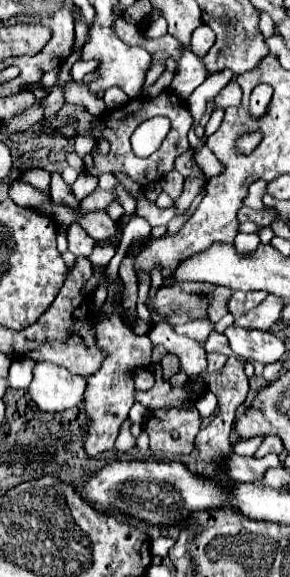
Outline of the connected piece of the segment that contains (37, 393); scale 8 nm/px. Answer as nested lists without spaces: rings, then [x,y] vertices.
[[[47,361],[37,363],[33,369],[33,381],[29,395],[41,411],[65,411],[83,403],[87,379],[71,375],[59,365]]]

